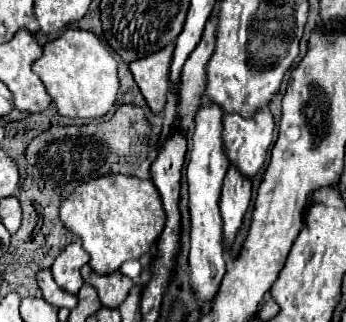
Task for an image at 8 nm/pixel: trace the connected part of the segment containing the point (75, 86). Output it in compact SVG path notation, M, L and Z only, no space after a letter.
M67 29L61 37L43 47L41 59L35 61L33 71L43 81L49 97L57 105L59 115L71 119L103 117L111 111L117 91L117 61L111 57L107 47L91 33L81 29Z

